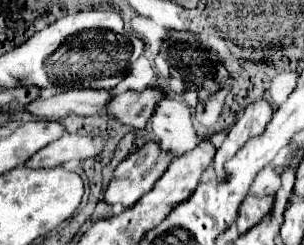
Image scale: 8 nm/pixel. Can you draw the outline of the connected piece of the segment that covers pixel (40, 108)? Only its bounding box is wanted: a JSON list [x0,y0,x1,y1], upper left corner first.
[29,89,113,119]

